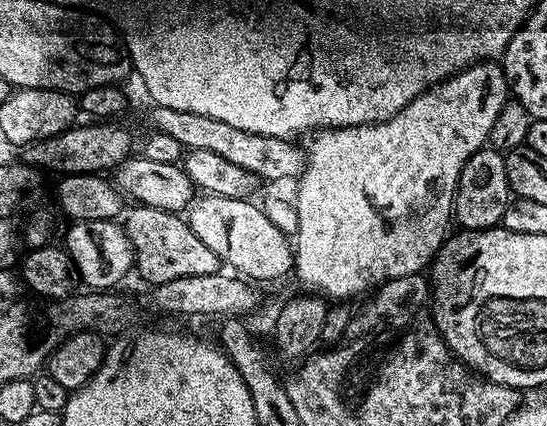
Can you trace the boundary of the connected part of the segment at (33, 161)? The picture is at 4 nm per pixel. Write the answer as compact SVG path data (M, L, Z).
M84 122L79 126L67 128L64 132L59 132L56 136L51 136L45 140L36 140L32 144L23 145L22 157L23 163L28 166L35 166L37 169L49 168L50 171L56 172L55 174L71 174L73 172L87 172L89 174L100 174L108 168L114 170L120 165L123 160L129 159L134 152L134 144L132 148L132 136L124 128L119 128L116 122Z

